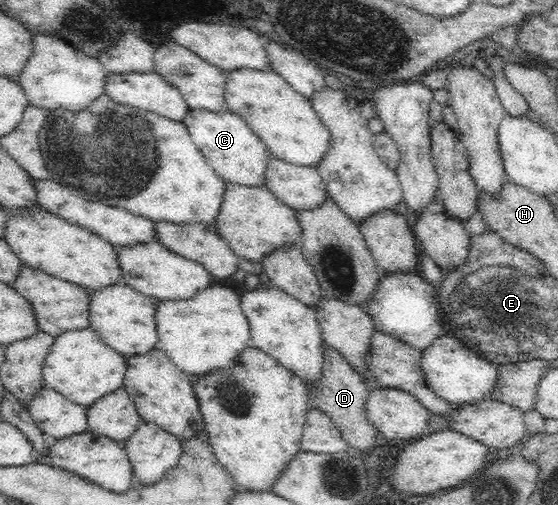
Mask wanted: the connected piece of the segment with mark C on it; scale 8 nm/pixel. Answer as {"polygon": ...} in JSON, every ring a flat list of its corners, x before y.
{"polygon":[[190,109,183,123,202,156,221,179,245,187,265,186,270,155,263,140,244,119,228,109,217,112]]}

